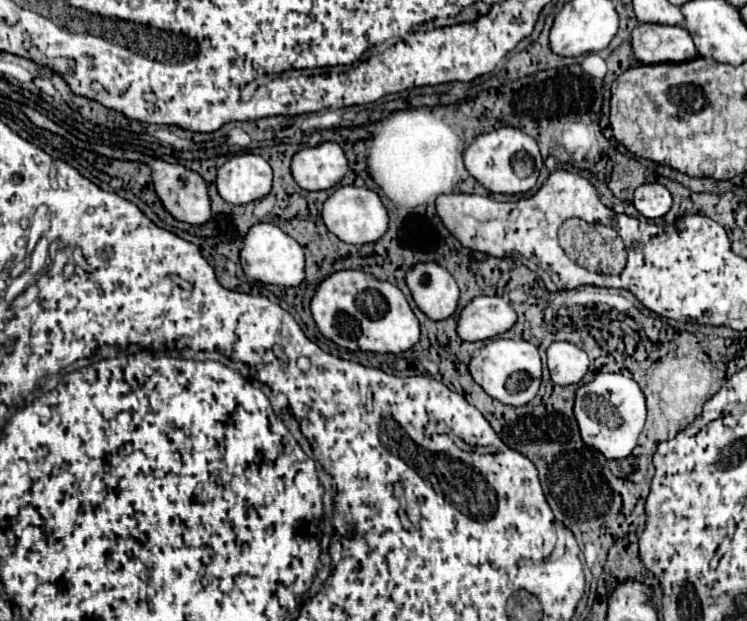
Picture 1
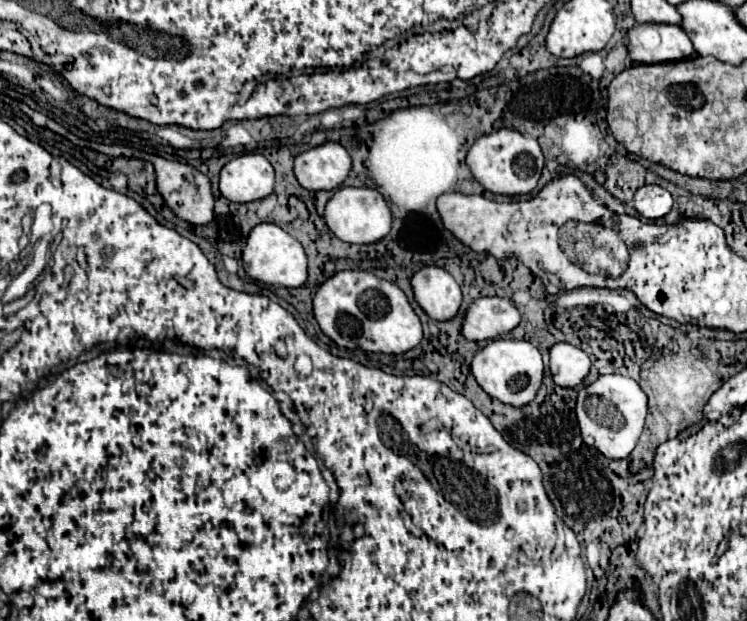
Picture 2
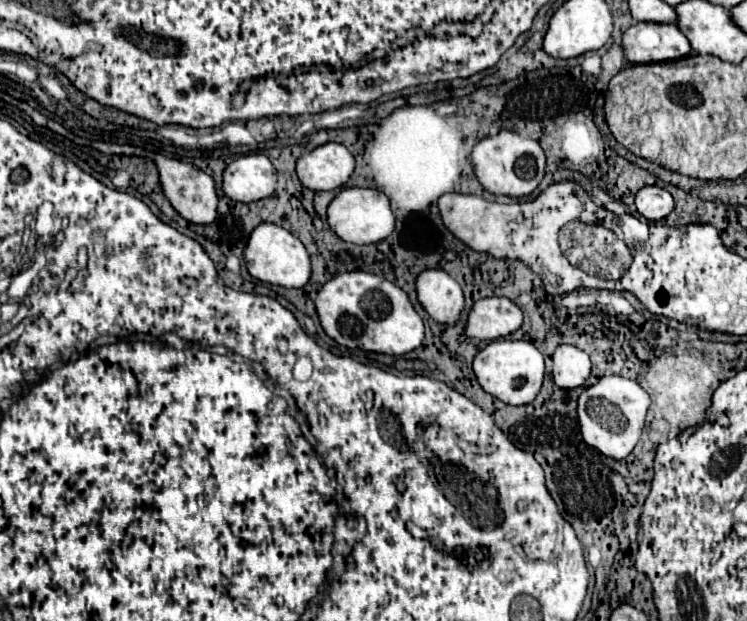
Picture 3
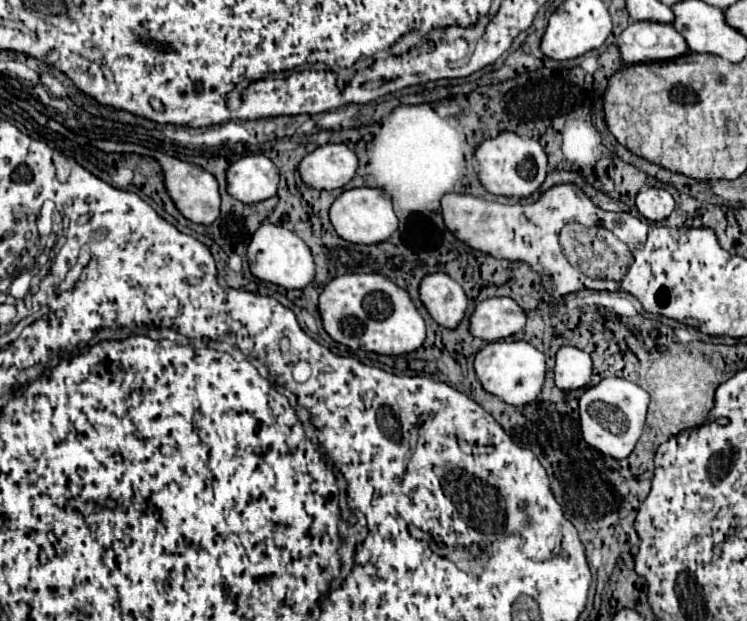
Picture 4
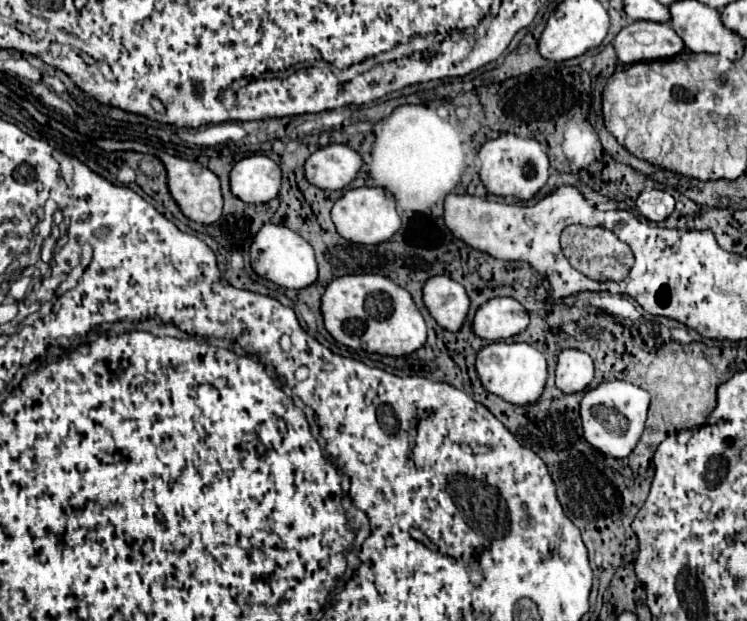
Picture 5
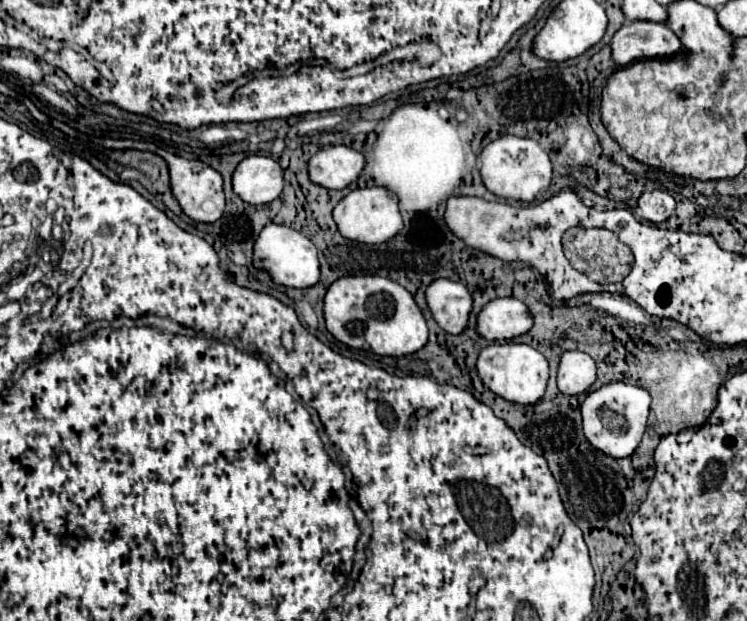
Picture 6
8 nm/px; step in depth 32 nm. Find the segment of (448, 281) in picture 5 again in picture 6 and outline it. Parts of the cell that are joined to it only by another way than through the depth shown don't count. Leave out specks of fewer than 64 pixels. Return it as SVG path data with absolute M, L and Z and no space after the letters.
M438 278L426 288L428 308L444 332L460 334L472 310L472 296L464 284Z

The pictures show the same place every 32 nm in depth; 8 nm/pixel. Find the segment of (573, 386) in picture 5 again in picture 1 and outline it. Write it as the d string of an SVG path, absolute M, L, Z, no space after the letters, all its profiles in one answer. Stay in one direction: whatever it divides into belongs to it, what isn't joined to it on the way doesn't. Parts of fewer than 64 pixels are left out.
M552 342L546 356L550 378L560 386L580 382L590 364L584 350L570 342Z

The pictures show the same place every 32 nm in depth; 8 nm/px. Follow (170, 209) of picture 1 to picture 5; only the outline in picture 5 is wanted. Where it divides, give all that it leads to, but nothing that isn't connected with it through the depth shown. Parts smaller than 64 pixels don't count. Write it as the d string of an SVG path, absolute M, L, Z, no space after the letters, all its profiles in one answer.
M156 150L154 155L164 164L166 172L168 172L168 190L172 194L172 198L176 200L178 208L182 210L182 214L194 222L200 224L212 224L220 218L222 214L222 194L220 194L220 180L216 178L214 172L210 172L208 168L200 166L198 162L188 162L176 156L170 156L166 152Z

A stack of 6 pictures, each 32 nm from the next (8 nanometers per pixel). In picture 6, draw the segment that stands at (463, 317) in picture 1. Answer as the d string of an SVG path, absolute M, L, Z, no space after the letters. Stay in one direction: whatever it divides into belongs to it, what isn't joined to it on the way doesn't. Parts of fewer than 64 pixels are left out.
M494 298L490 300L476 318L476 332L490 340L510 340L532 326L532 316L528 308L516 298Z

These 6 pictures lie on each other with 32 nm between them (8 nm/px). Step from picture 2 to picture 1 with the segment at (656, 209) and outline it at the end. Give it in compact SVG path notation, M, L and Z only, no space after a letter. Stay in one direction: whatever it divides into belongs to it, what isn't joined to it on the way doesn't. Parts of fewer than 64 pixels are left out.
M652 182L652 184L642 184L640 188L636 188L632 204L646 218L660 218L670 210L672 196L662 184Z

